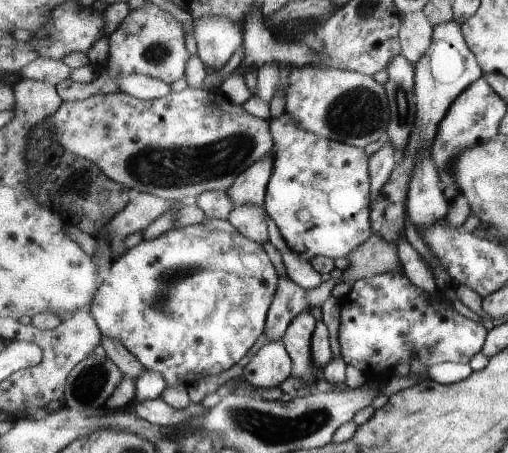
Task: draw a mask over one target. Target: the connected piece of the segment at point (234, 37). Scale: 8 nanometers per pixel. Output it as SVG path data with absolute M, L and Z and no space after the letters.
M212 16L195 21L197 55L203 64L221 71L244 43L243 22Z

